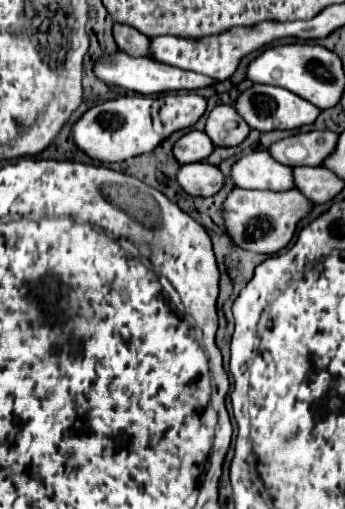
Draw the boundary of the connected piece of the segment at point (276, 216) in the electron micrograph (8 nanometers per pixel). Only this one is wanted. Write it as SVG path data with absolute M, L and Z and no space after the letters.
M233 188L221 204L221 218L235 246L257 254L277 254L291 242L297 222L307 216L311 206L313 204L295 188L285 192Z

